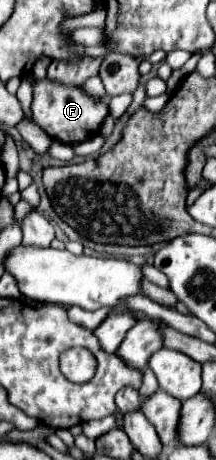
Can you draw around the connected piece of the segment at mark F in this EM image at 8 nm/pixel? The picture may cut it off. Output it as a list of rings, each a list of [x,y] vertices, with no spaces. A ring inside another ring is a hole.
[[[35,80],[33,102],[31,102],[33,122],[41,126],[53,140],[63,144],[79,144],[95,136],[109,114],[109,96],[97,100],[85,88],[75,88],[67,84],[55,84],[55,80]]]

